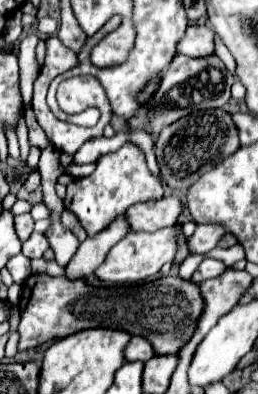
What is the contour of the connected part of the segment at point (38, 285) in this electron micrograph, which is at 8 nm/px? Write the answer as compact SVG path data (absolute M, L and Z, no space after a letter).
M31 274L29 280L25 280L21 290L21 322L19 322L19 350L29 350L39 344L65 338L77 330L85 328L121 328L131 332L133 336L145 336L153 348L155 354L175 354L185 340L193 334L193 324L197 322L197 316L201 314L201 296L197 292L197 284L183 280L179 276L163 276L151 282L141 284L129 284L129 286L89 286L85 278L69 280L65 276L53 278L49 274Z

